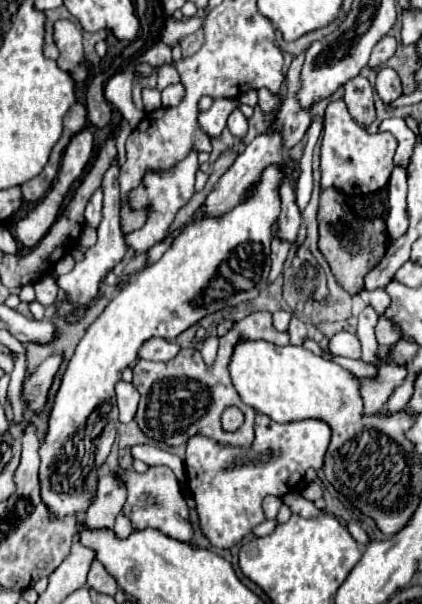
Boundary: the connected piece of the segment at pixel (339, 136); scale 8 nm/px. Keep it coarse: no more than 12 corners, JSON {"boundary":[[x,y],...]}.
{"boundary":[[343,99],[325,111],[321,187],[381,189],[397,139],[367,133]]}

